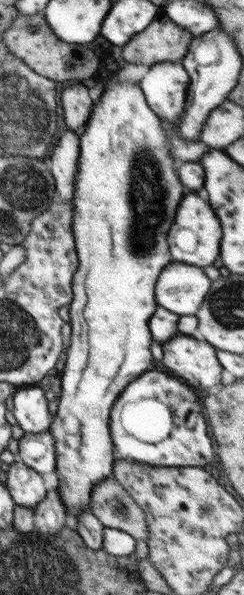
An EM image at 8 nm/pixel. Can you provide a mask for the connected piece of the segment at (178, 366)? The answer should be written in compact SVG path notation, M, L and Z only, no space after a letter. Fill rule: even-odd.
M178 334L163 345L163 364L192 388L208 390L220 382L223 366L217 357L217 348L204 340Z

